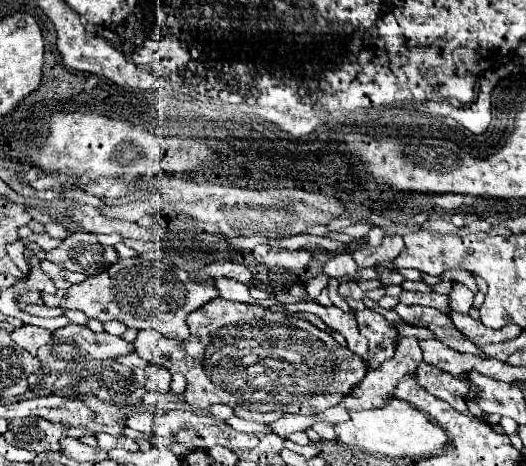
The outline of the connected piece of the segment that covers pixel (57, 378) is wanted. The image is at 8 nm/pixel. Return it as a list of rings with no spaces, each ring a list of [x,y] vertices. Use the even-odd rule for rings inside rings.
[[[84,326],[84,340],[82,342],[78,340],[78,344],[70,344],[70,338],[68,340],[52,338],[46,346],[38,348],[42,372],[30,376],[30,390],[36,396],[56,394],[56,396],[64,396],[64,398],[94,394],[100,400],[114,404],[114,406],[136,406],[136,404],[140,404],[142,396],[146,394],[146,388],[138,384],[138,380],[134,378],[130,368],[122,366],[118,360],[94,360],[94,358],[118,358],[118,356],[126,356],[126,354],[134,352],[134,344],[124,342],[120,338],[116,338],[116,346],[122,346],[122,348],[116,348],[116,352],[114,352],[114,338],[110,344],[108,336],[98,336],[92,330],[88,330],[86,326]],[[76,346],[82,346],[86,350],[82,352],[82,348],[76,348]]]

